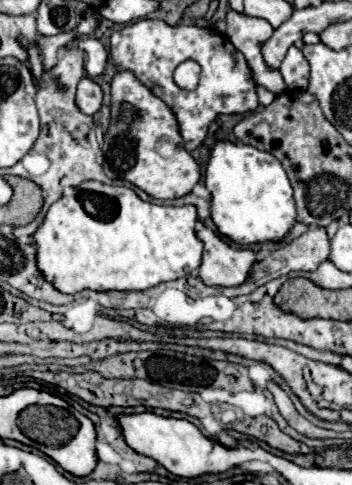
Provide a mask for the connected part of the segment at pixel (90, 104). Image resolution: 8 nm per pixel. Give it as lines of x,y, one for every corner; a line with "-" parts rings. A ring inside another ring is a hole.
82,78
76,92
76,104
84,114
96,114
102,108
102,88
92,78

